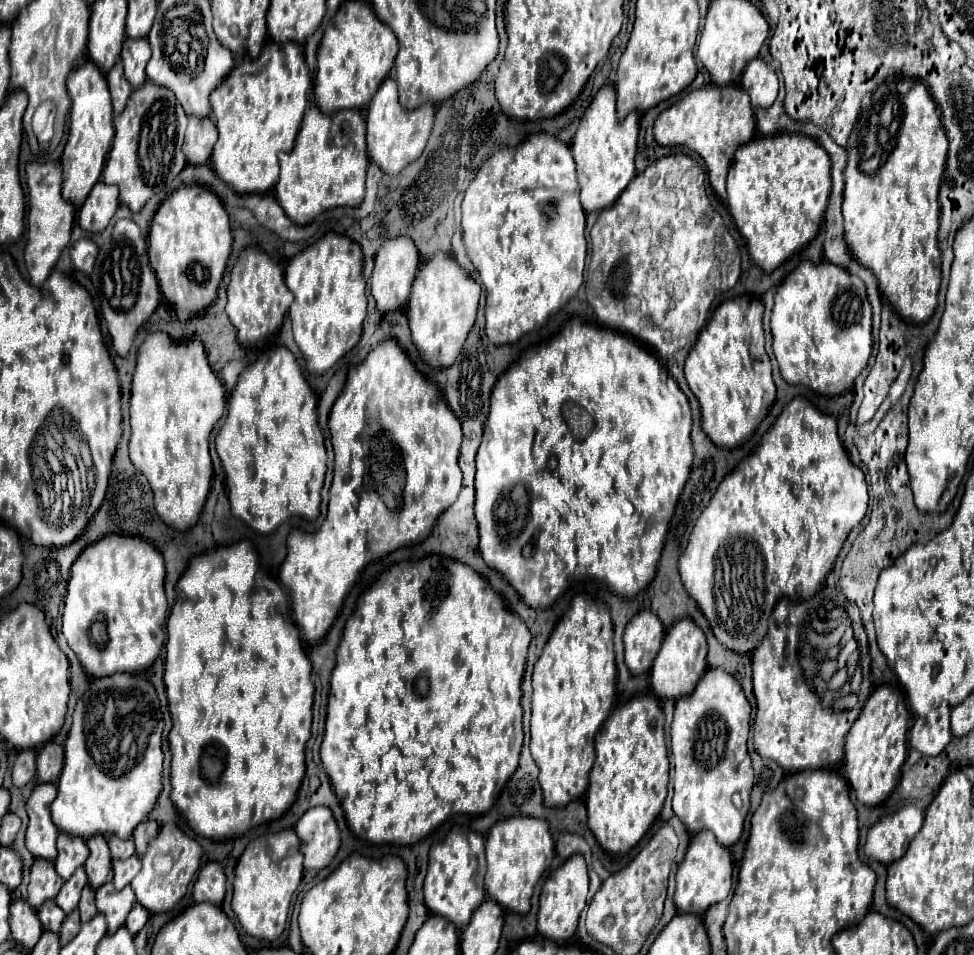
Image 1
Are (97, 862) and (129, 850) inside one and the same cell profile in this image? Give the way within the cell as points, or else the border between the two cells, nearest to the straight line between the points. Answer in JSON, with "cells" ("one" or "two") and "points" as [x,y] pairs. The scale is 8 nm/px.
{"cells":"two","points":[[106,837],[110,848],[112,861]]}

